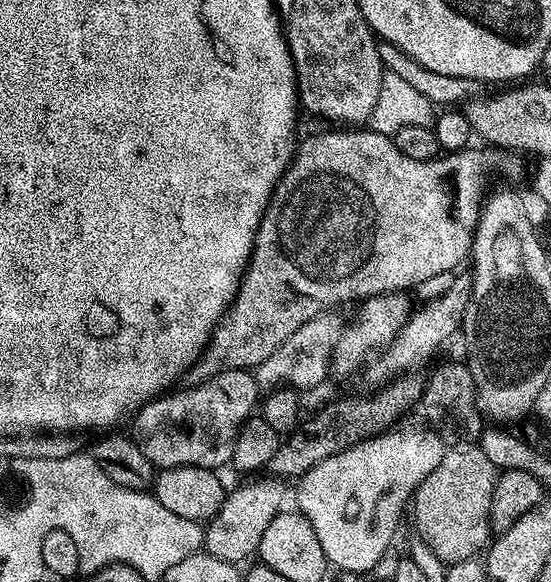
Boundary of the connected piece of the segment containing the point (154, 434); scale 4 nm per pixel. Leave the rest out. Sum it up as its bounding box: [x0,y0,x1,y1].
[129,370,261,471]

